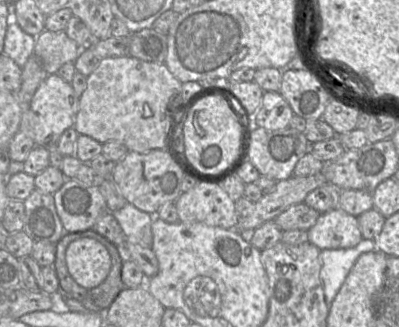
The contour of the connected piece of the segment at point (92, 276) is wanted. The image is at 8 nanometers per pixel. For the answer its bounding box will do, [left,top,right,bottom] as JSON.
[66,238,112,288]

